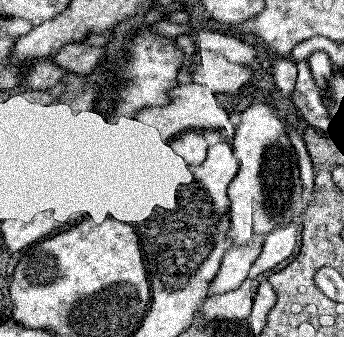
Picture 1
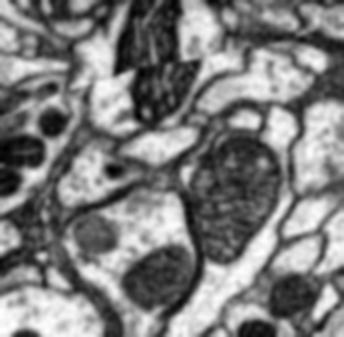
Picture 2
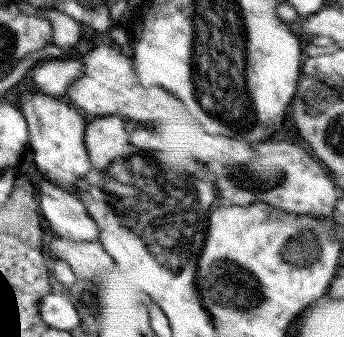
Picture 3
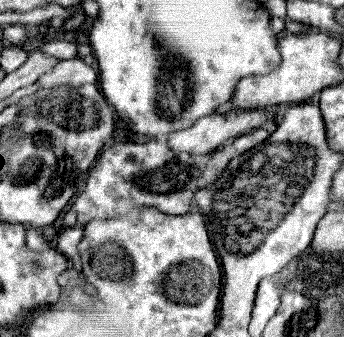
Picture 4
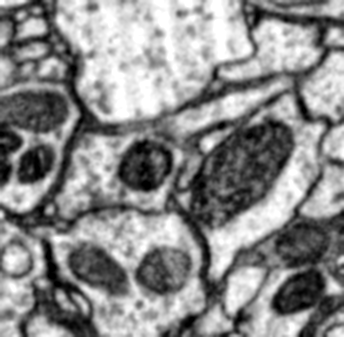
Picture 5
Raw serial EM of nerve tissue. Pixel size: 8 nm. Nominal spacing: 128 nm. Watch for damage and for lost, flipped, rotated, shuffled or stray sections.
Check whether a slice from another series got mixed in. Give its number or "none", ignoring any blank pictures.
none

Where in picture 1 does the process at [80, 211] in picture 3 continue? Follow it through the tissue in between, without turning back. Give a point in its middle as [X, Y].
[237, 264]

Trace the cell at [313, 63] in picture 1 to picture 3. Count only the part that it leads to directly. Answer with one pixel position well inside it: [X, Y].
[4, 140]

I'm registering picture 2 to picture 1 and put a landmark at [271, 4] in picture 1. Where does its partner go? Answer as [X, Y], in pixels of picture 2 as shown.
[304, 16]

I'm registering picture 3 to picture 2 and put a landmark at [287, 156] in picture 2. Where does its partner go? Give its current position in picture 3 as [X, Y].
[109, 170]

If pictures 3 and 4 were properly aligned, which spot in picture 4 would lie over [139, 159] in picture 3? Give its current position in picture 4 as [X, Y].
[260, 150]

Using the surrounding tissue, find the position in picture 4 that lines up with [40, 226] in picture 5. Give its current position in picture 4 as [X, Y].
[70, 230]

